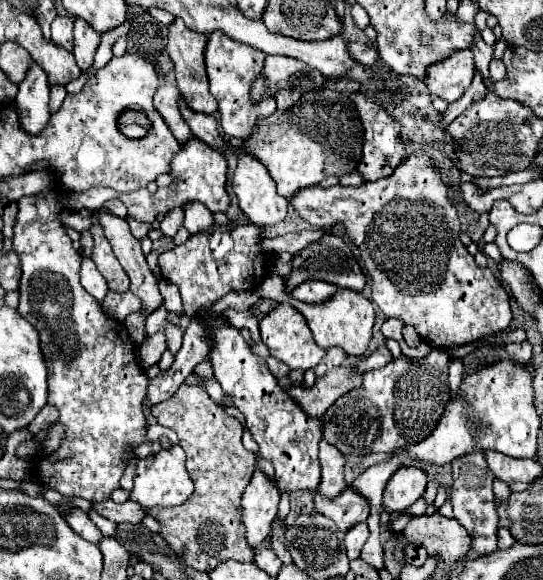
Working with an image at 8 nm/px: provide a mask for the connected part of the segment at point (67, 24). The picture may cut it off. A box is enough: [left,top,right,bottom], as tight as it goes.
[52,16,74,52]

